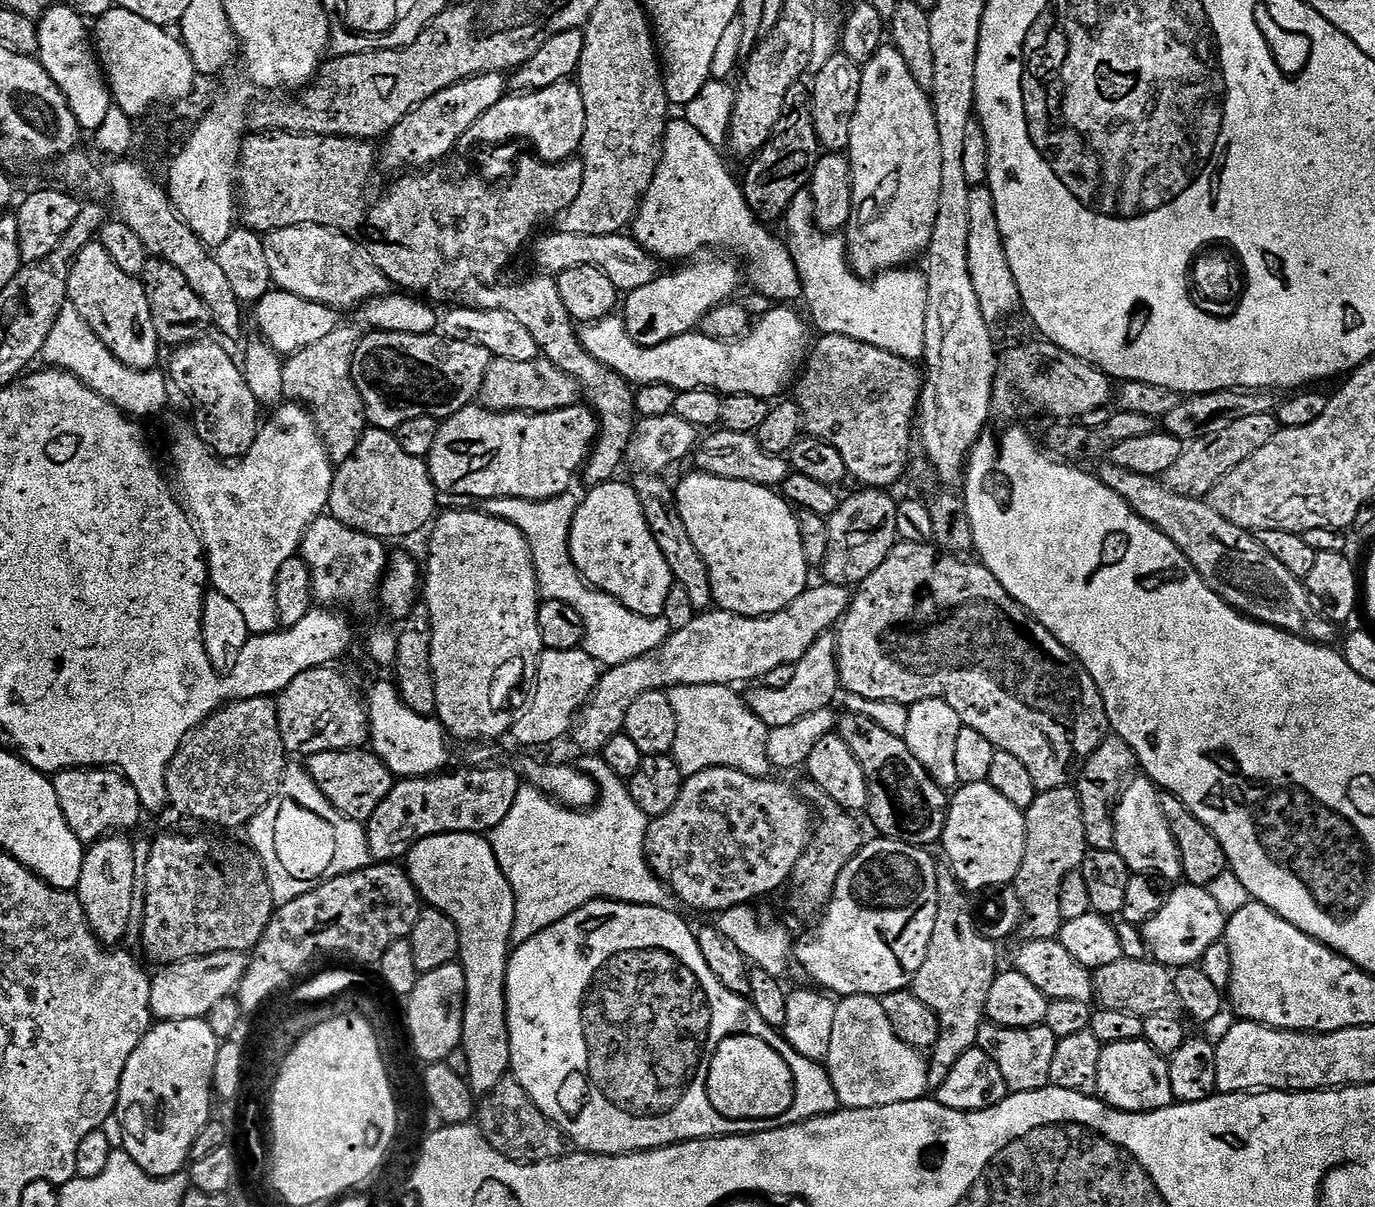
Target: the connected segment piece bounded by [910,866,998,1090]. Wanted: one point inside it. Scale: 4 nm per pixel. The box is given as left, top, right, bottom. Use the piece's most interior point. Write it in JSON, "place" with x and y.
{"place":[960,967]}

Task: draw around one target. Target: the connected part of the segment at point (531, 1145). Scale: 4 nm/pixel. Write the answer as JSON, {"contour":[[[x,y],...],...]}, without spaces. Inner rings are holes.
{"contour":[[[509,1074],[494,1086],[479,1101],[478,1104],[478,1127],[481,1134],[506,1158],[517,1160],[519,1164],[537,1164],[547,1160],[559,1160],[565,1155],[566,1137],[560,1131],[560,1127],[546,1115],[522,1090],[515,1075]]]}

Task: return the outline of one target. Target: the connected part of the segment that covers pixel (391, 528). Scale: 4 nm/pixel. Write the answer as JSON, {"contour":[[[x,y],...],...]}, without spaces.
{"contour":[[[369,427],[349,452],[352,453],[341,464],[339,461],[335,469],[328,499],[327,511],[338,523],[350,526],[355,532],[370,534],[381,542],[396,540],[399,536],[412,536],[415,532],[422,531],[424,527],[427,529],[433,523],[438,512],[438,507],[436,508],[438,489],[432,483],[432,475],[428,472],[427,463],[414,458],[414,454],[406,454],[406,450],[398,446],[395,435],[391,431]]]}

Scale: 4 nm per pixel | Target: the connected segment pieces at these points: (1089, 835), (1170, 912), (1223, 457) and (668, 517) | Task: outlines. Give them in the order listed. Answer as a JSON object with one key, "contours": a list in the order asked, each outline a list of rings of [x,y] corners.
{"contours":[[[[1110,734],[1098,746],[1098,750],[1094,750],[1094,754],[1090,754],[1090,758],[1084,761],[1078,772],[1078,779],[1075,781],[1074,787],[1080,805],[1082,806],[1082,822],[1086,829],[1086,842],[1091,850],[1113,850],[1115,849],[1115,818],[1113,811],[1117,805],[1117,800],[1121,796],[1121,791],[1137,771],[1136,755],[1134,750],[1130,750],[1130,746],[1120,736]]],[[[1187,882],[1177,883],[1173,888],[1176,889],[1165,895],[1162,910],[1155,912],[1142,925],[1151,959],[1169,970],[1199,965],[1207,947],[1214,946],[1214,942],[1224,938],[1224,927],[1228,925],[1228,917],[1224,915],[1222,906],[1210,898],[1207,888]]],[[[1254,414],[1251,418],[1230,422],[1230,426],[1222,426],[1222,430],[1214,430],[1214,434],[1187,441],[1182,454],[1178,454],[1178,462],[1174,462],[1174,466],[1164,472],[1164,484],[1186,498],[1205,499],[1212,493],[1214,486],[1218,486],[1218,482],[1222,482],[1222,478],[1226,478],[1230,470],[1234,470],[1234,466],[1246,462],[1250,454],[1262,450],[1262,446],[1266,446],[1266,442],[1270,442],[1270,438],[1274,438],[1274,434],[1280,429],[1275,415]]],[[[640,474],[634,480],[638,494],[638,502],[642,502],[642,514],[646,514],[646,526],[650,526],[650,534],[654,534],[654,542],[658,542],[658,550],[662,550],[662,558],[666,558],[666,566],[670,566],[672,579],[683,586],[690,602],[694,602],[697,610],[708,610],[713,607],[710,574],[702,554],[698,554],[698,546],[690,539],[686,530],[686,522],[682,522],[682,514],[678,514],[676,489],[664,478],[656,474]]]]}

